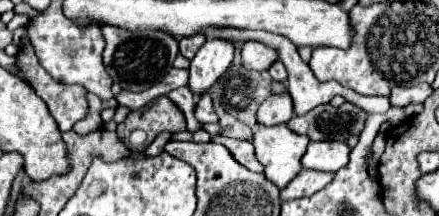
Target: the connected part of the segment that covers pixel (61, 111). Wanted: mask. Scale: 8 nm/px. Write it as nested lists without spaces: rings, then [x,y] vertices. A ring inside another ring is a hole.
[[[32,46],[20,48],[16,54],[16,68],[18,76],[30,84],[30,88],[46,102],[50,114],[58,122],[58,128],[62,132],[68,132],[74,122],[86,118],[88,114],[88,98],[86,90],[78,84],[64,86],[62,82],[56,82],[34,62],[34,50]]]

